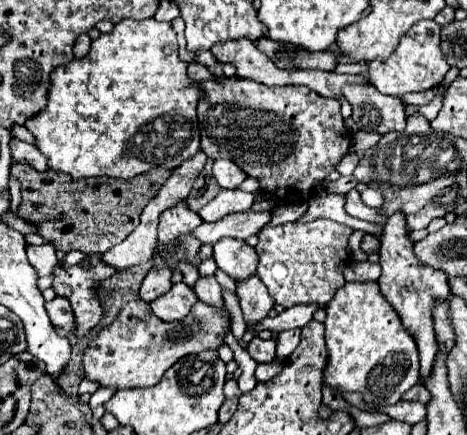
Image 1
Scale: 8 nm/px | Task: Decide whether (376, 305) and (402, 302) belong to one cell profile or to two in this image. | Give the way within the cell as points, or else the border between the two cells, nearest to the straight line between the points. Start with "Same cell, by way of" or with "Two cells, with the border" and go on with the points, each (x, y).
Two cells, with the border (377, 281), (381, 294), (395, 309), (405, 330), (415, 339), (420, 360), (419, 380)

